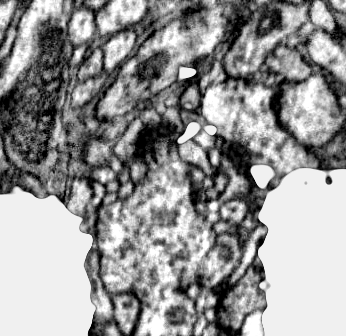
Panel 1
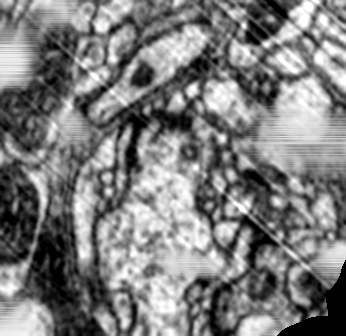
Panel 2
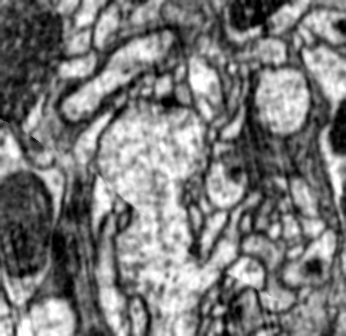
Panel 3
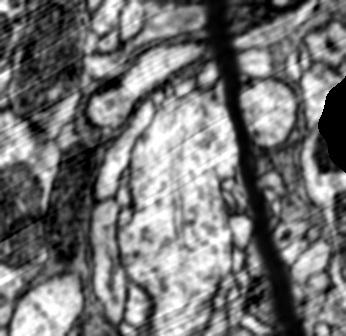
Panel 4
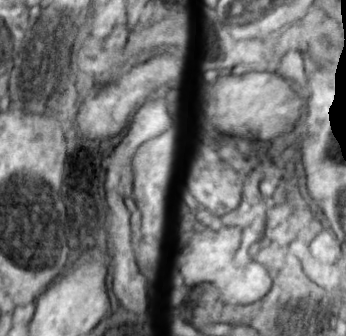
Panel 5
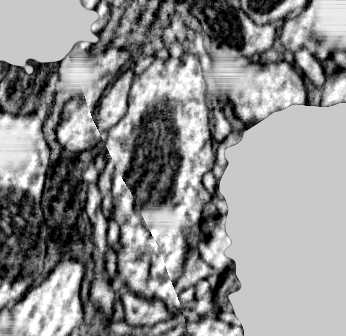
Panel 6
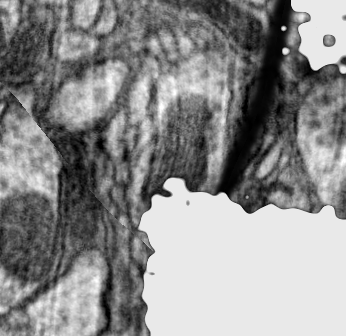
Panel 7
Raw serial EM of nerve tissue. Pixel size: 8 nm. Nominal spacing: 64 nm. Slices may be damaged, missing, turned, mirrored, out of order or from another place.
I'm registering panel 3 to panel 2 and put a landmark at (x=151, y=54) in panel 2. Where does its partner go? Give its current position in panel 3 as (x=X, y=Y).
(x=136, y=46)

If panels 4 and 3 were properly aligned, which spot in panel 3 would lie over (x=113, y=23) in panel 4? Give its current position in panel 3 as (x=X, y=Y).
(x=90, y=17)

